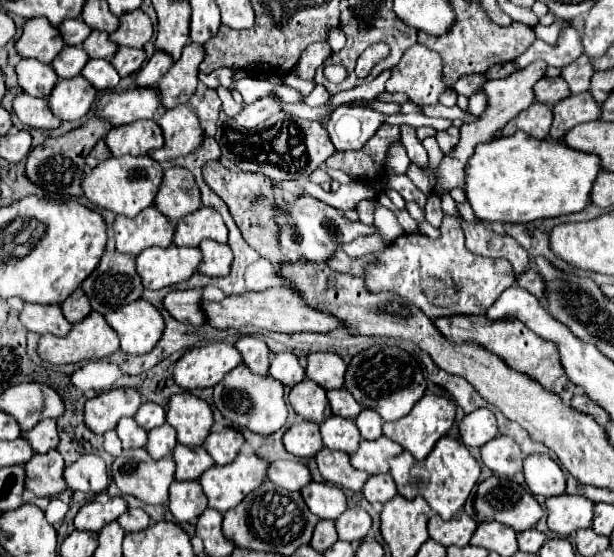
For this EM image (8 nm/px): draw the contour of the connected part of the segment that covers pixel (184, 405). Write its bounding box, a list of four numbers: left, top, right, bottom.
[166,392,214,446]

